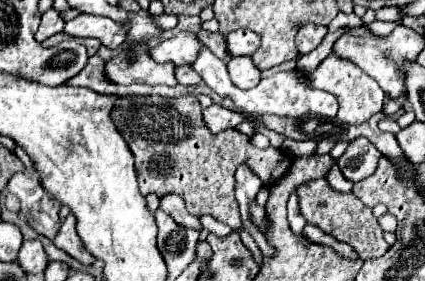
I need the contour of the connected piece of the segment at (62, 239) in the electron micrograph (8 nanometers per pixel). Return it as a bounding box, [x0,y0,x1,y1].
[52,214,94,264]

